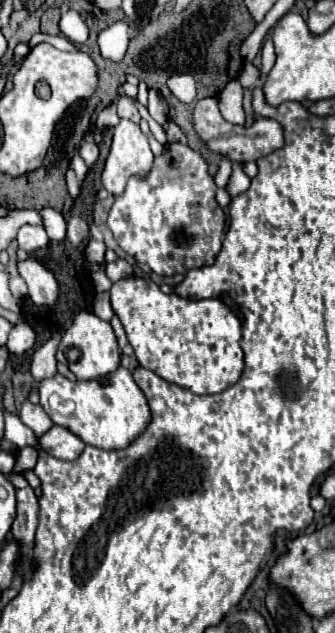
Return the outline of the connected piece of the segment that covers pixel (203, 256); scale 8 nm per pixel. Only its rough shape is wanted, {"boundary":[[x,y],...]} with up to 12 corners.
{"boundary":[[167,143],[109,209],[163,277],[213,265],[227,215],[201,153]]}

